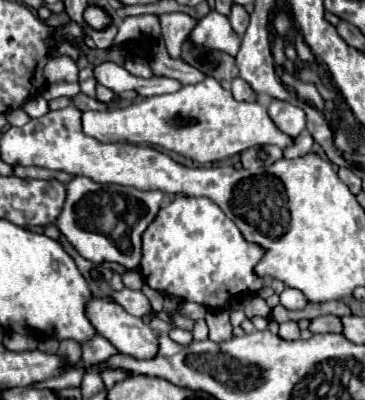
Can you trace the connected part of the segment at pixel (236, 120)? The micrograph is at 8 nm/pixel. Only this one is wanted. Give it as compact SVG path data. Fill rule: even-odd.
M205 78L199 84L183 86L179 92L139 98L127 108L105 112L83 112L83 132L101 142L131 142L131 144L157 144L173 150L199 164L231 158L251 146L275 144L287 148L293 144L271 122L267 108L259 102L237 102L215 78Z

